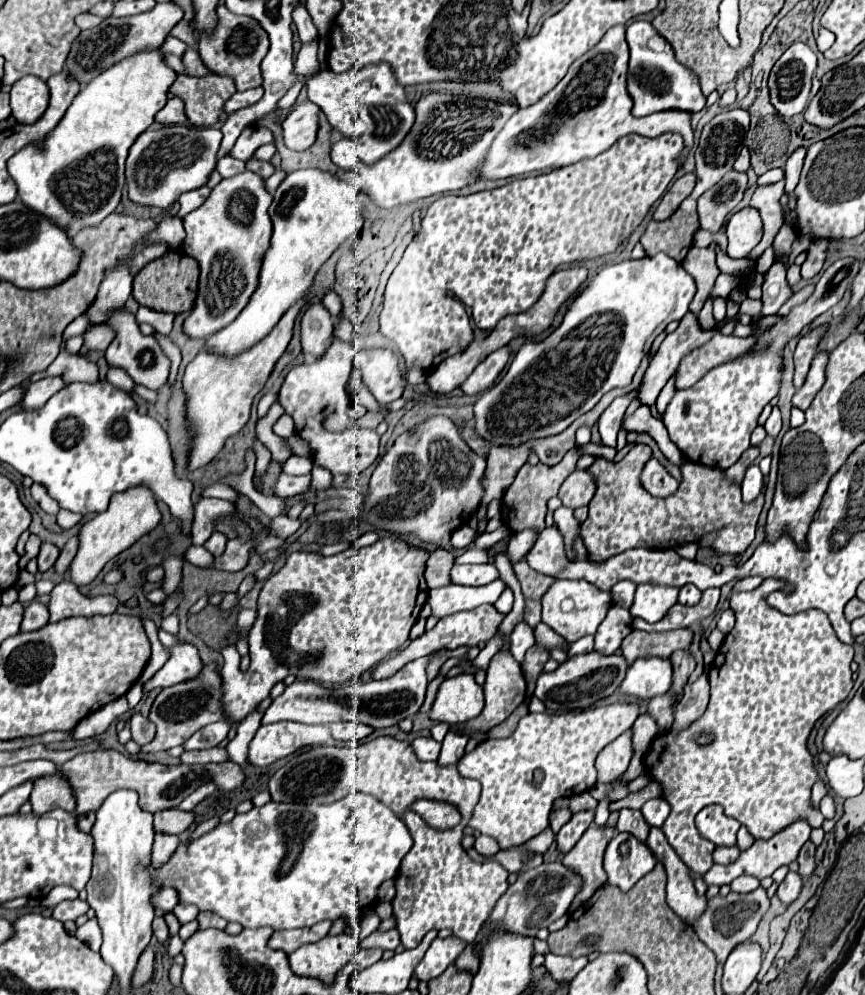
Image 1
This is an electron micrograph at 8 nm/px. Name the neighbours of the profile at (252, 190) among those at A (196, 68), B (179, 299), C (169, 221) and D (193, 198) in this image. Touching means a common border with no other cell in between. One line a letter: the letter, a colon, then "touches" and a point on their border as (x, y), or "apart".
A: apart
B: touches (199, 273)
C: touches (184, 230)
D: touches (200, 205)

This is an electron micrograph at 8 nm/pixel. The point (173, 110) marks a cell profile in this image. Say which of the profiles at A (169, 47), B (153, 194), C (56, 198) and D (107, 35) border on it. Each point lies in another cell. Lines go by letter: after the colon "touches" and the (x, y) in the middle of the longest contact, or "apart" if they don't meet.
A: apart
B: touches (175, 124)
C: touches (158, 111)
D: apart

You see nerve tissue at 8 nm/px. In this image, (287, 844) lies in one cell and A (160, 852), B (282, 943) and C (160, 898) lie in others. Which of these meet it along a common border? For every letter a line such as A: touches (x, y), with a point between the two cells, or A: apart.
A: touches (166, 859)
B: touches (303, 927)
C: touches (170, 888)

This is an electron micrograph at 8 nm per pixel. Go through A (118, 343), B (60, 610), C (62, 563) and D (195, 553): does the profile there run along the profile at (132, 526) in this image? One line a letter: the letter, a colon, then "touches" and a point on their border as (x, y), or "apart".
A: apart
B: touches (74, 583)
C: touches (75, 554)
D: apart

